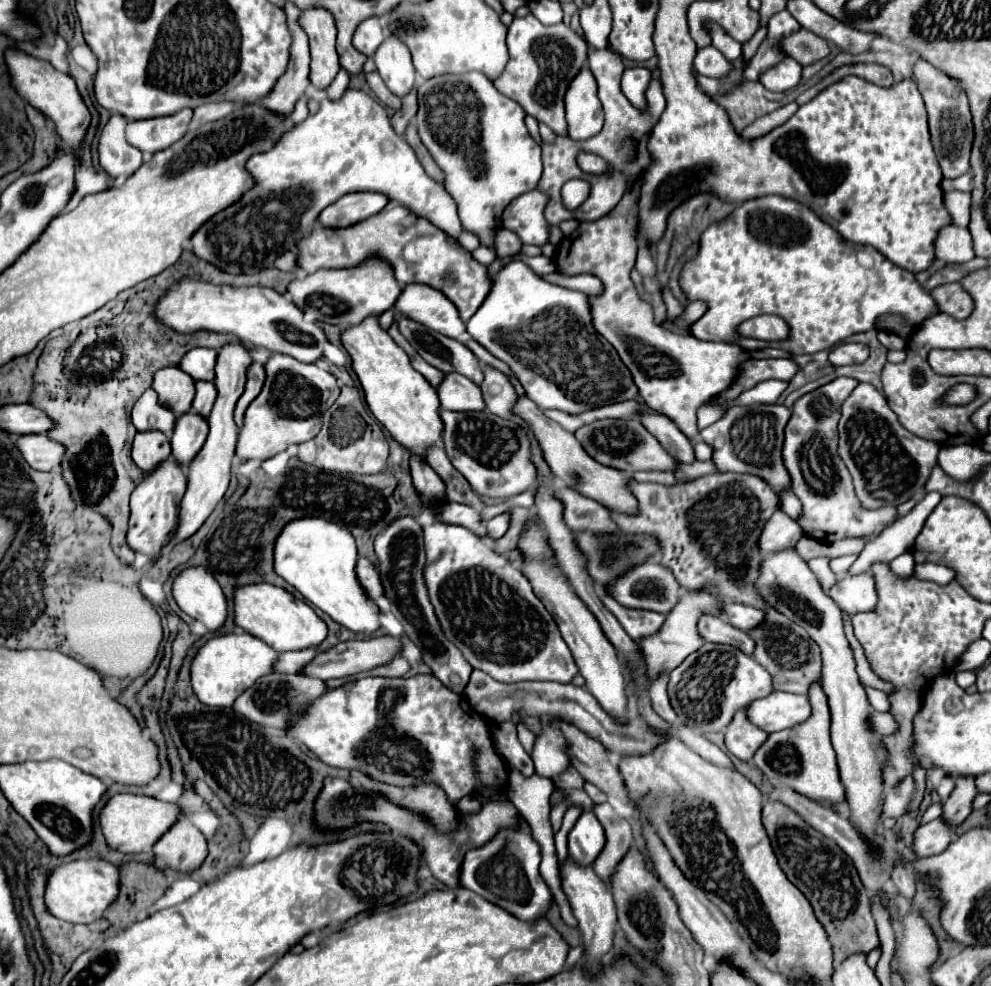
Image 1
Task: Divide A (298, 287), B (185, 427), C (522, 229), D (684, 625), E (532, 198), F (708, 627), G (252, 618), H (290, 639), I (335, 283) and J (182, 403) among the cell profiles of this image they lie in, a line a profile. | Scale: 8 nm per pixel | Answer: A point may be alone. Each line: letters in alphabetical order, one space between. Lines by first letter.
A I
B
C E
D
F
G H
J

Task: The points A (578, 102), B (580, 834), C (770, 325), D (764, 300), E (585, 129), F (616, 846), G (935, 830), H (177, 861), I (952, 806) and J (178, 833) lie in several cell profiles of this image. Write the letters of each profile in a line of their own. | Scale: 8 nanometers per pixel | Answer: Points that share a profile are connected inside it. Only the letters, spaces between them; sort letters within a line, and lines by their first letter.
A E
B
C
D
F
G
H J
I

